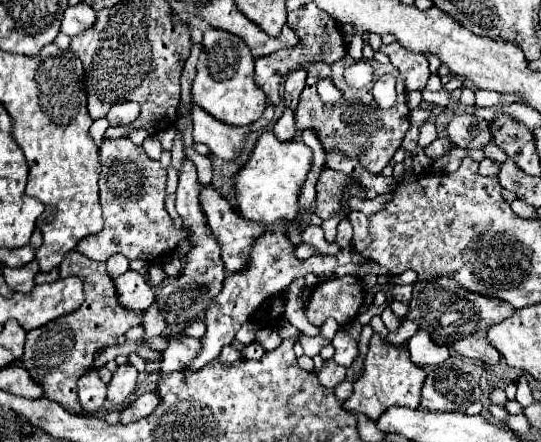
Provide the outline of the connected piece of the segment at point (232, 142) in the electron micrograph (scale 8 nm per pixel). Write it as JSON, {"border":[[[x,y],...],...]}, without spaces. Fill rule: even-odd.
{"border":[[[192,103],[192,123],[194,141],[208,145],[210,153],[220,159],[234,159],[242,147],[248,127],[232,127],[216,121],[210,113],[204,113],[196,103]]]}

